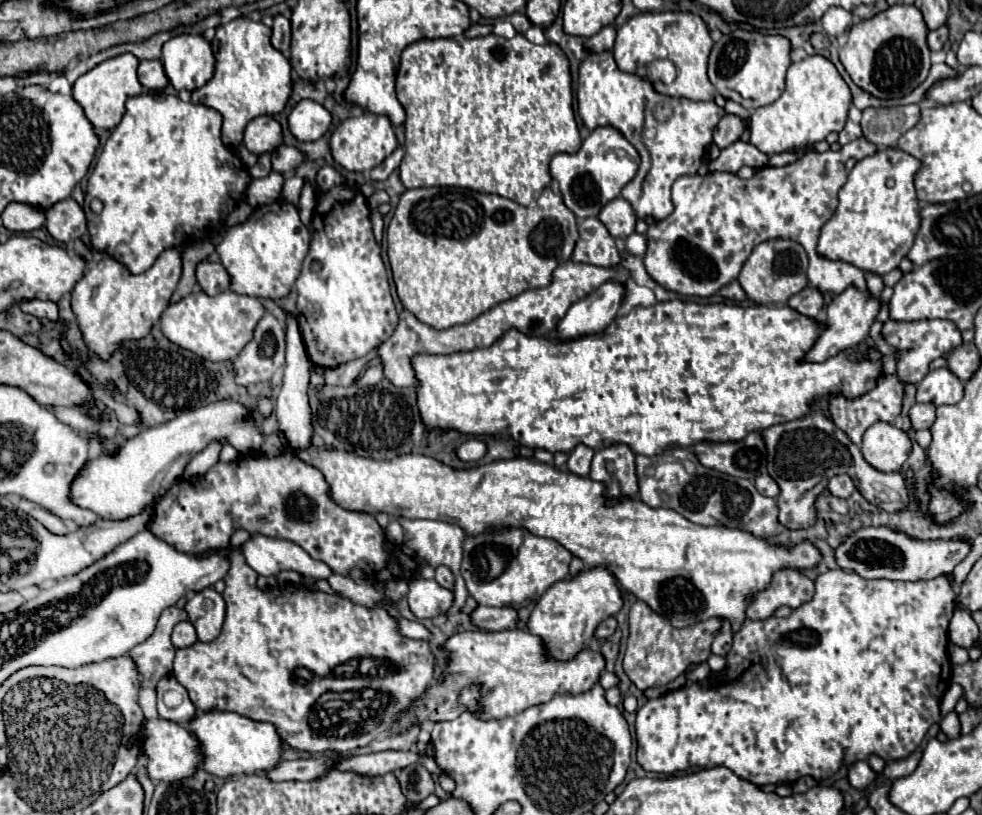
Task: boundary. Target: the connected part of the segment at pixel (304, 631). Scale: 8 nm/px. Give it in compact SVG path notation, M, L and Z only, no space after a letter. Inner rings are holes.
M234 551L232 553L232 567L230 567L230 571L224 577L226 589L224 589L222 597L226 601L226 619L224 619L222 633L214 641L210 641L210 643L194 643L192 647L176 651L172 675L178 679L178 683L182 683L186 687L186 691L188 691L188 695L190 695L190 699L196 705L198 711L234 711L234 713L240 713L240 715L256 719L256 721L270 721L280 731L284 743L290 745L292 749L298 749L298 751L308 751L308 753L326 753L326 751L346 753L346 751L364 747L364 745L368 745L374 739L386 737L388 729L392 729L392 725L404 713L408 713L414 707L414 703L424 695L424 691L432 685L436 657L430 651L428 641L408 639L408 637L400 635L398 621L392 615L388 615L386 609L356 605L356 603L352 603L352 601L348 601L344 597L336 597L336 595L328 595L328 593L322 593L322 591L314 591L314 589L308 589L306 585L286 585L282 589L268 589L268 591L264 591L264 589L258 589L256 577L258 577L258 573L252 571L244 563L244 557L238 551ZM364 689L380 691L380 697L358 697L356 693L362 693ZM344 691L348 691L352 695L348 699L348 705L334 705L334 703L332 705L320 705L318 703L320 697L324 697L328 693L344 693Z

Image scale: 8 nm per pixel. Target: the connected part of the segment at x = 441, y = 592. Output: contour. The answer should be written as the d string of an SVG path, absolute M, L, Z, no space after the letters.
M416 577L410 581L408 605L418 619L446 613L452 607L452 601L454 601L454 593L446 587L440 587L434 579Z

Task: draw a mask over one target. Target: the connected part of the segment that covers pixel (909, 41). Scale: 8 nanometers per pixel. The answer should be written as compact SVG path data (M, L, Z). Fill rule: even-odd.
M892 5L852 25L846 45L840 49L840 61L852 81L880 99L896 99L916 89L930 71L930 49L926 43L928 27L920 9L914 5Z

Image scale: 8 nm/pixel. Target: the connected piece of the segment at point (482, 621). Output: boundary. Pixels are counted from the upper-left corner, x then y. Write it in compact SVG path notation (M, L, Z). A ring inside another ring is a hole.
M478 607L472 615L474 625L488 631L518 629L518 611L514 607Z

